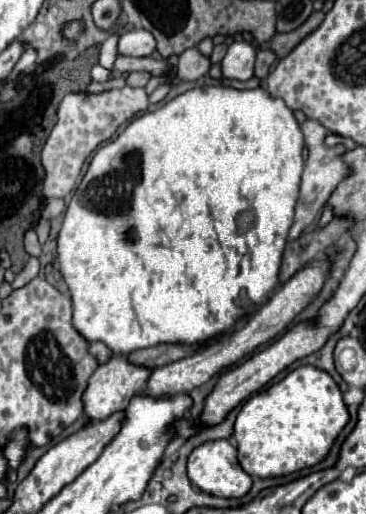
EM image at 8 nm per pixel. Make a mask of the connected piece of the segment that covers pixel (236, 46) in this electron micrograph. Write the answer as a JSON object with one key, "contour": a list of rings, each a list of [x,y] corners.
{"contour":[[[247,41],[233,43],[227,49],[227,55],[221,61],[223,77],[247,81],[253,77],[253,63],[255,63],[255,47]]]}

